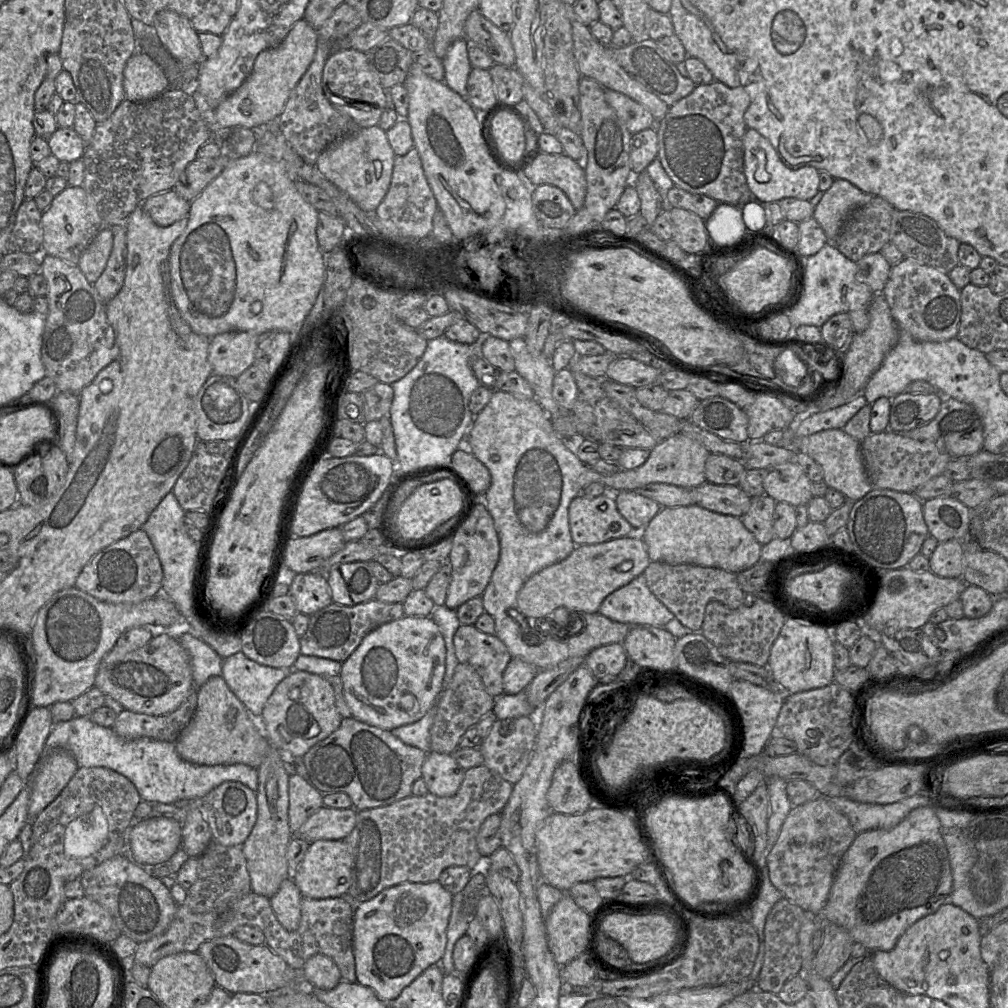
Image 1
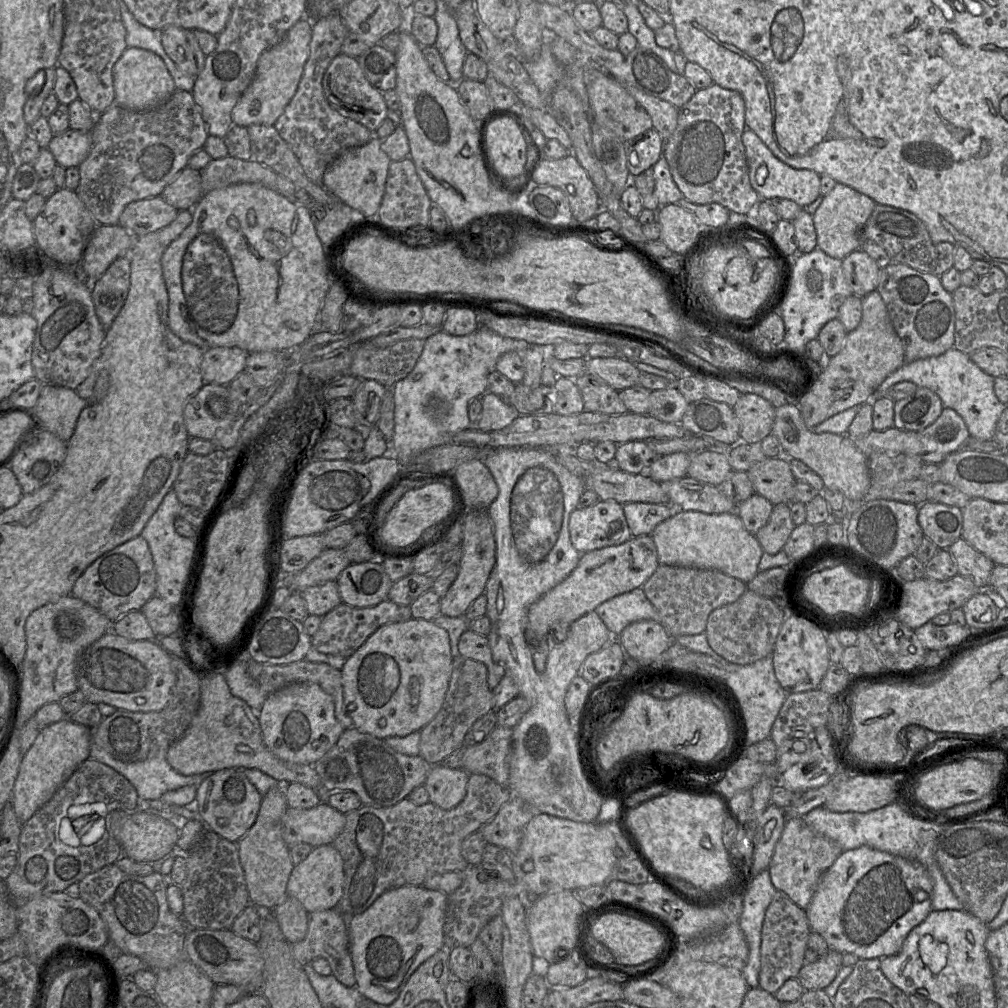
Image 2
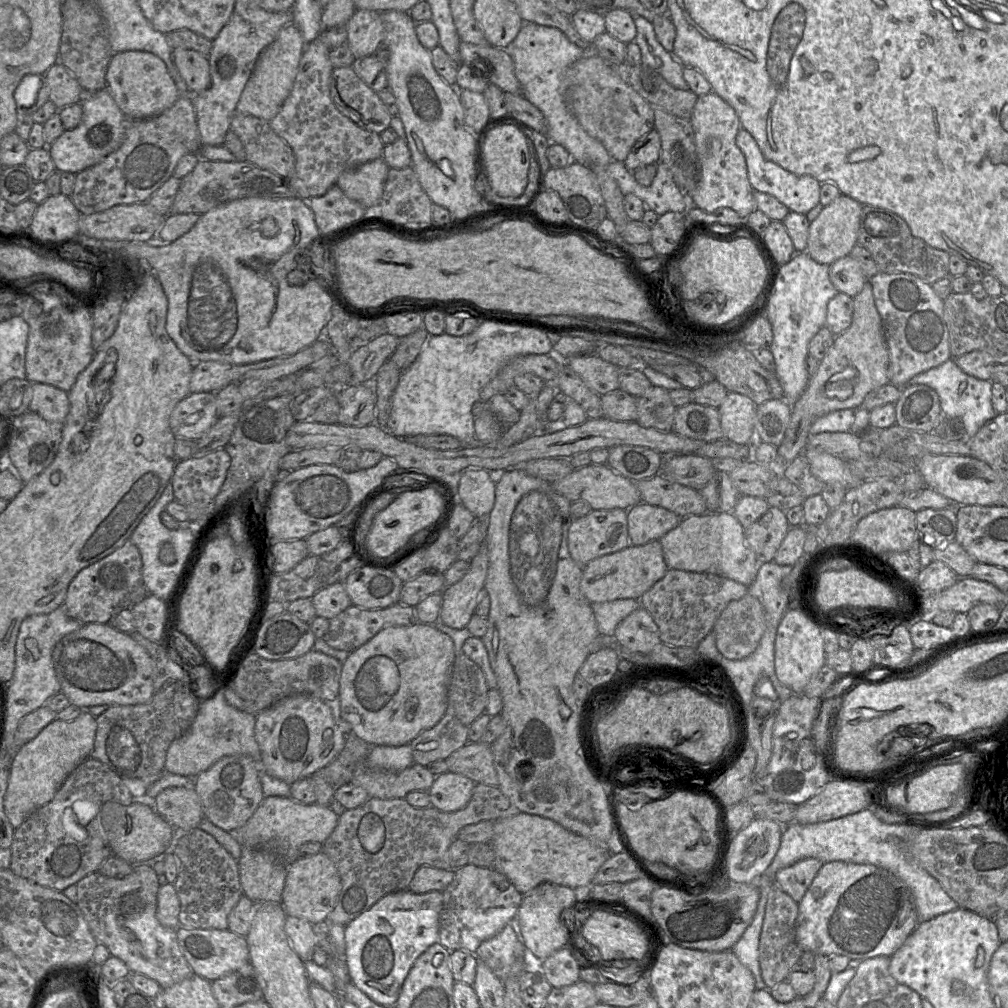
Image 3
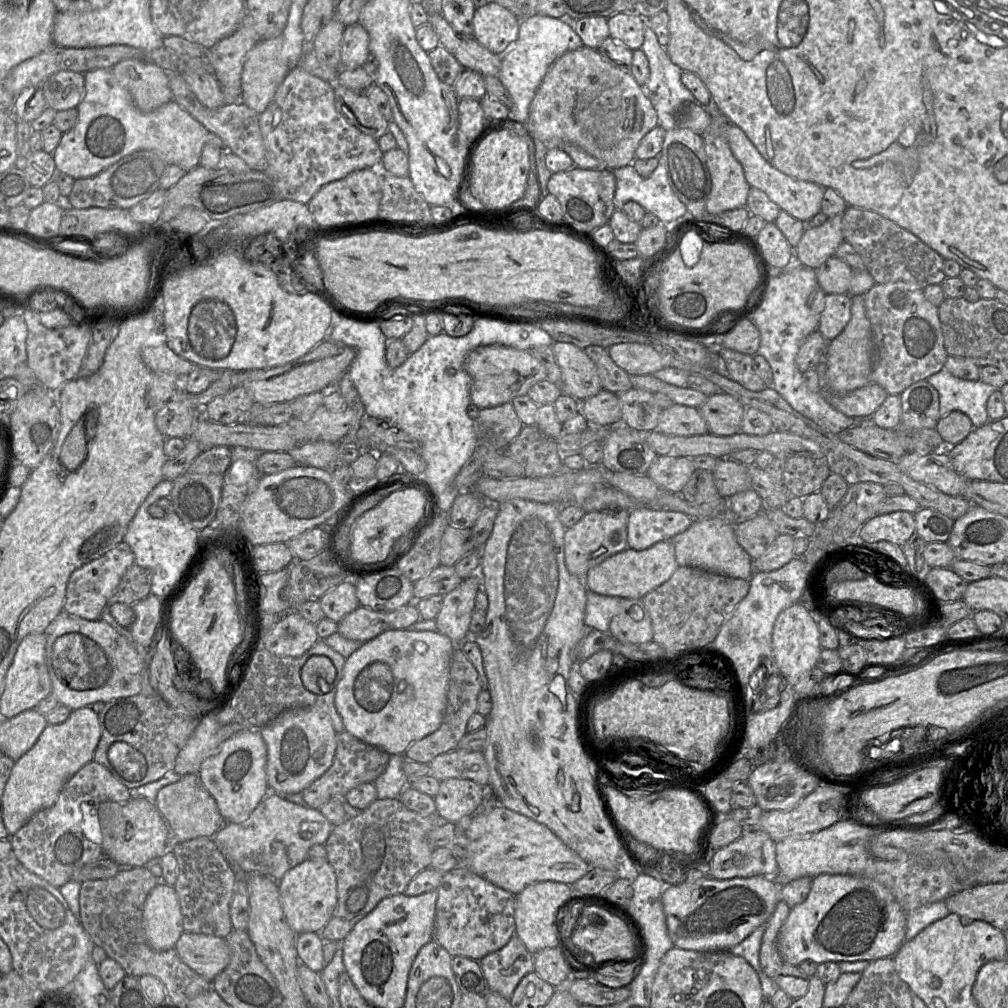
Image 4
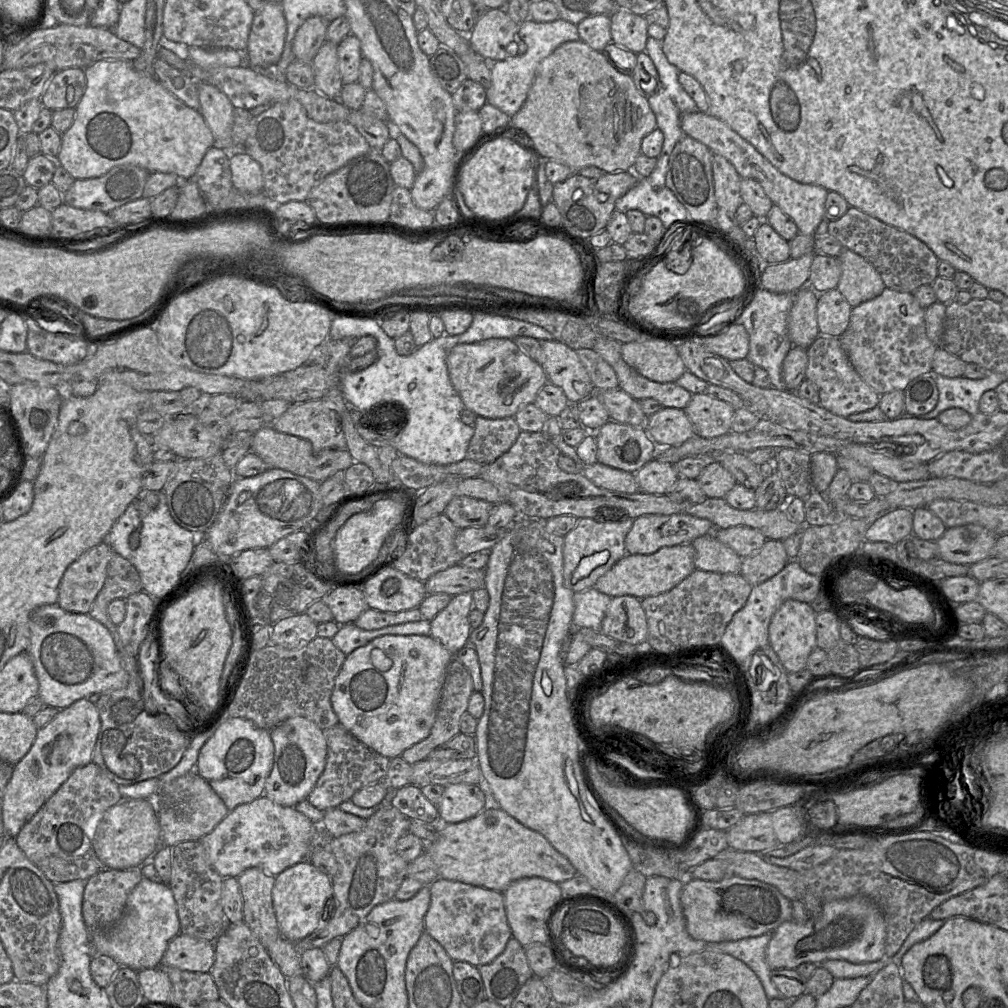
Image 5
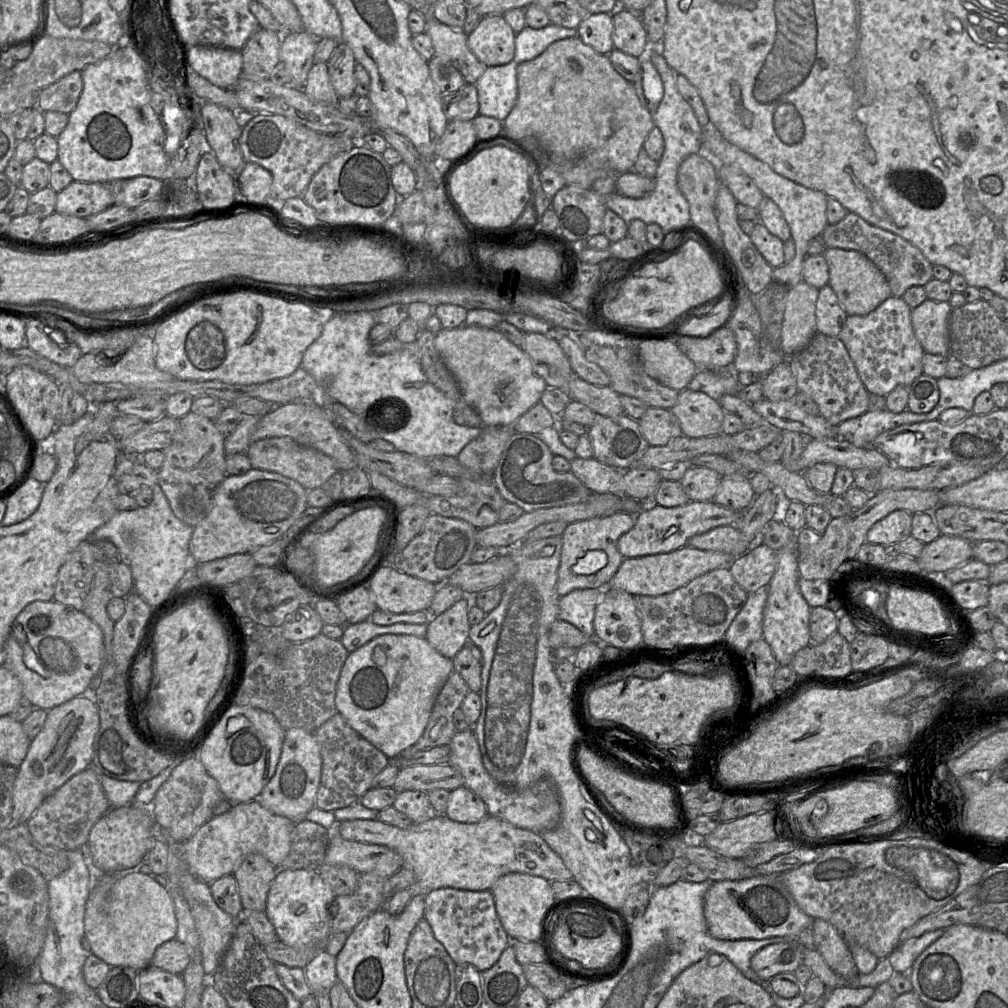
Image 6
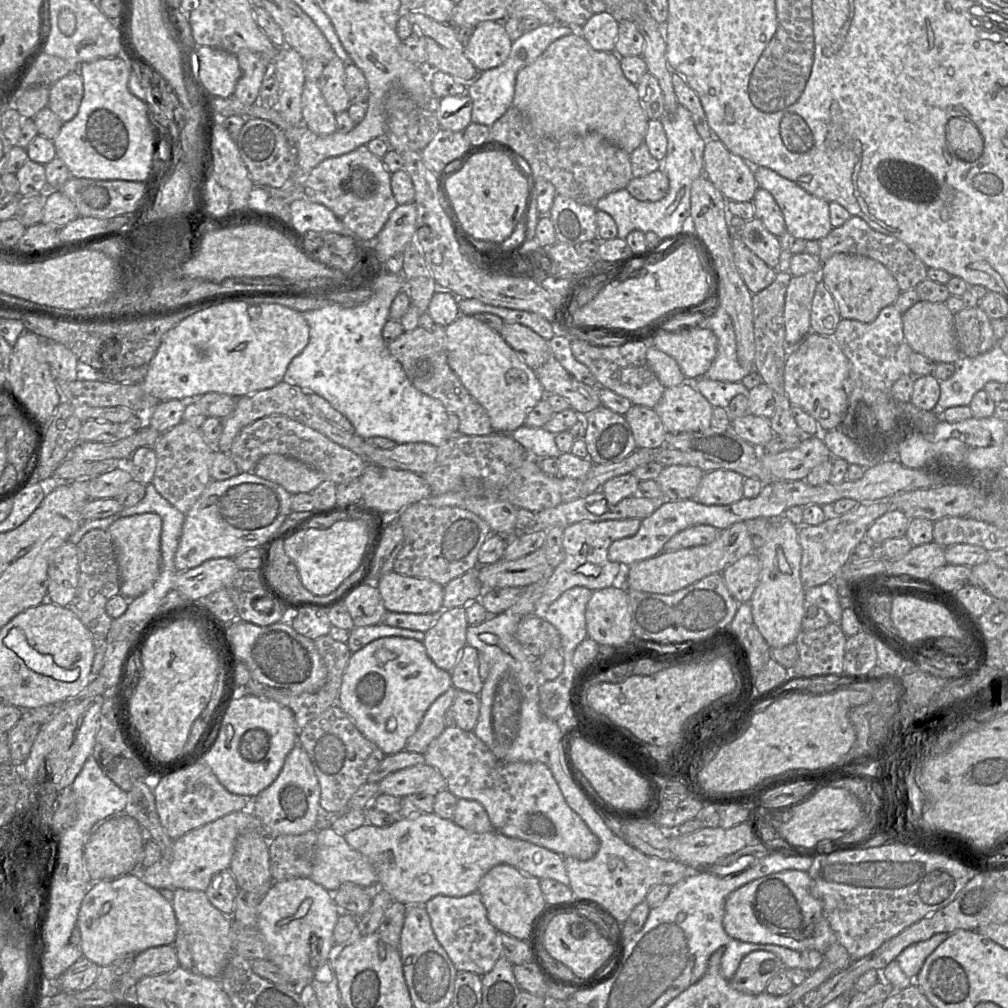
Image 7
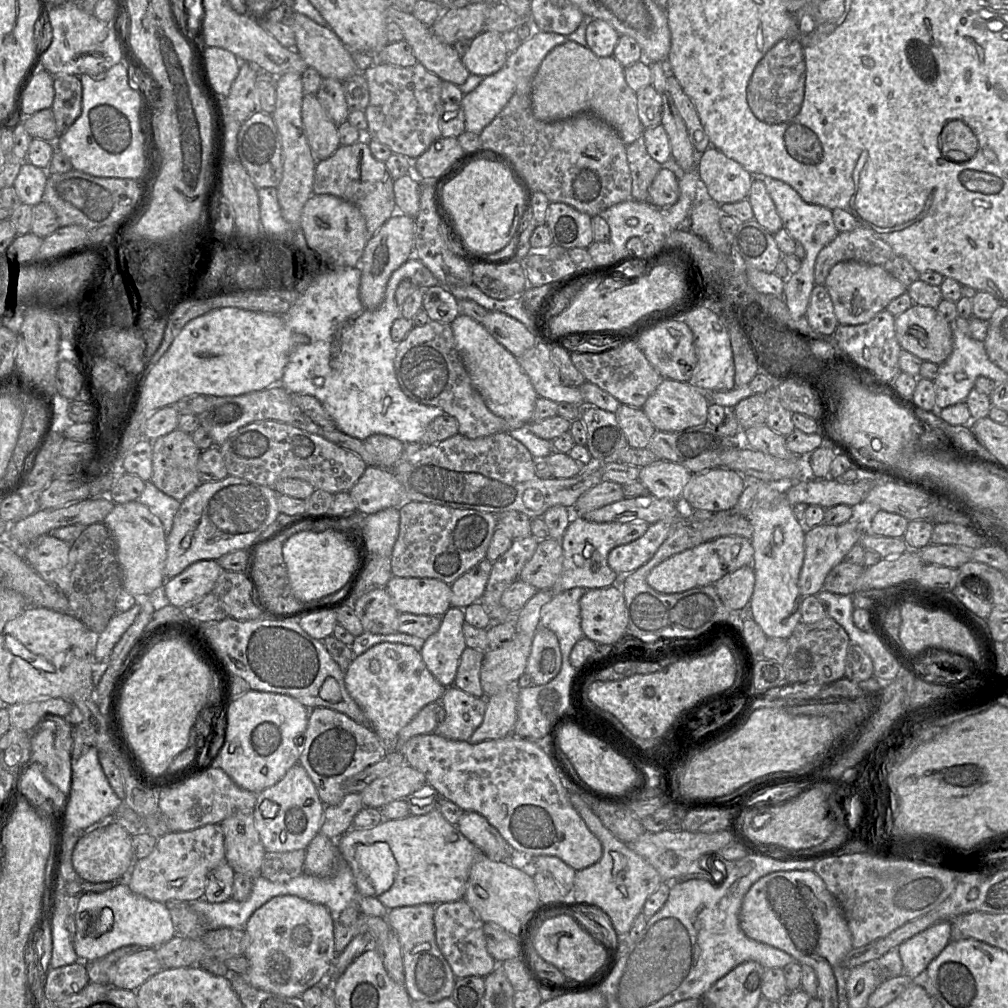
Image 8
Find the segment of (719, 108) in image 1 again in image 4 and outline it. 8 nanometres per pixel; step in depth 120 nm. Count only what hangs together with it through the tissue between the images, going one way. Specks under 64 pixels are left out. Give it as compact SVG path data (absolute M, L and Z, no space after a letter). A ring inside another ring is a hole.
M702 133L706 163L711 176L711 191L706 212L722 212L746 207L750 185L740 162L734 157L727 140L714 133Z

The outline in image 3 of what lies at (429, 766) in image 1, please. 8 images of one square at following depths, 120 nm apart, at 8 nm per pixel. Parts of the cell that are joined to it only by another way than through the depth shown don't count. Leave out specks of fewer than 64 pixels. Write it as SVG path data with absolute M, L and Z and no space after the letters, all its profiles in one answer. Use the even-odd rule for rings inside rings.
M447 771L435 777L427 791L431 806L443 812L455 812L469 803L475 782L458 773Z

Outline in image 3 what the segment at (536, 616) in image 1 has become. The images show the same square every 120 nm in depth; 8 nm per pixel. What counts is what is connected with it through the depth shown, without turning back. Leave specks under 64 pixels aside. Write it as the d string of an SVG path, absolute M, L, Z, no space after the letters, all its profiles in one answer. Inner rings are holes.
M659 540L640 546L630 544L620 551L589 561L583 567L580 590L590 603L628 598L639 600L643 593L664 577L667 570Z

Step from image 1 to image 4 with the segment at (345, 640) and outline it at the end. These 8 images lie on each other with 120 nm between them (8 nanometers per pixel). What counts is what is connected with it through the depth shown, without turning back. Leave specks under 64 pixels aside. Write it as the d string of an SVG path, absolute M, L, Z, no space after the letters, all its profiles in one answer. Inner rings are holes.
M415 601L390 612L377 612L364 606L358 606L339 623L337 632L346 639L367 642L379 634L396 629L407 629L420 619Z

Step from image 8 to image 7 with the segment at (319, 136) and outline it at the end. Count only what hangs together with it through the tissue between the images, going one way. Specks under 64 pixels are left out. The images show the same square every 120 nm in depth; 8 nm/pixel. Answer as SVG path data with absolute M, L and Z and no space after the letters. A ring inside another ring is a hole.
M306 80L302 92L304 124L312 132L328 135L337 131L336 114L327 104L318 81Z

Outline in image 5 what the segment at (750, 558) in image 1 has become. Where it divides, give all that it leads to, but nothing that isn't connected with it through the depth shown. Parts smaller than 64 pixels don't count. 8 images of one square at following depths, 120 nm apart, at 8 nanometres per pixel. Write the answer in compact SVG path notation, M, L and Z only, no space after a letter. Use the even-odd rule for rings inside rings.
M712 533L696 538L691 545L695 550L695 569L720 574L739 573L742 558L732 548L718 541Z

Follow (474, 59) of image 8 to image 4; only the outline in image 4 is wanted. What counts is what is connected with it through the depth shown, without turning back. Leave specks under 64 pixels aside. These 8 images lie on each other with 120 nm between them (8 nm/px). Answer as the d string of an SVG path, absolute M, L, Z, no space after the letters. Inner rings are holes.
M488 2L474 12L473 36L494 54L504 55L518 38L520 22L510 10Z

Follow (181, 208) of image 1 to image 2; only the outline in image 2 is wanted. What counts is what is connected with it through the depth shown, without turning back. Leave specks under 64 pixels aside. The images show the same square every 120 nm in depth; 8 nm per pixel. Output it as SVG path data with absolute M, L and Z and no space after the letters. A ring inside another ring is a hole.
M161 196L150 197L129 203L120 215L118 225L133 236L144 236L168 226L178 212Z

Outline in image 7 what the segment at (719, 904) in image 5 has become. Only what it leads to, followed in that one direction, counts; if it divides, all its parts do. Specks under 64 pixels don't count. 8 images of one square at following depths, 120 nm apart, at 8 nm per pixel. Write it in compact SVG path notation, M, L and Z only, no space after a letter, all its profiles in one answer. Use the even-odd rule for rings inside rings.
M799 870L773 873L731 892L725 902L723 927L736 940L784 946L800 953L806 949L824 953L837 942L824 915L821 901L811 892L808 872Z

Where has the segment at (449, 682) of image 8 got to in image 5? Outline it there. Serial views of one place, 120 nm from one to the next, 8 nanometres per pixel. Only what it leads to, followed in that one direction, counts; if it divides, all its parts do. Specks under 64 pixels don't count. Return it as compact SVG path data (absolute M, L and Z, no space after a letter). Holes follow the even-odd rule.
M472 593L452 596L449 604L431 621L430 636L455 655L469 641L472 630L469 613L473 608Z

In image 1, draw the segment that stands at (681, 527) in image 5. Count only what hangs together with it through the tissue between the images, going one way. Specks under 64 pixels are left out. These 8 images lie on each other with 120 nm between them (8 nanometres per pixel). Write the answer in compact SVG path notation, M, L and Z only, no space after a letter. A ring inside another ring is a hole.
M635 491L616 492L614 499L619 513L634 529L644 529L662 508L656 501Z

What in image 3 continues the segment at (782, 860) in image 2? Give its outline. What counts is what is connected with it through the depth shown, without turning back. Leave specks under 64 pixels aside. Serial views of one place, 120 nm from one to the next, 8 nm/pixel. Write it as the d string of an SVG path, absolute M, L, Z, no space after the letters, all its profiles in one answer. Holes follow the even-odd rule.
M817 858L800 860L780 869L775 875L775 883L799 903L823 864Z

